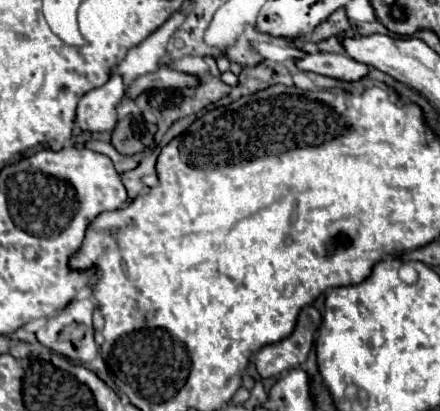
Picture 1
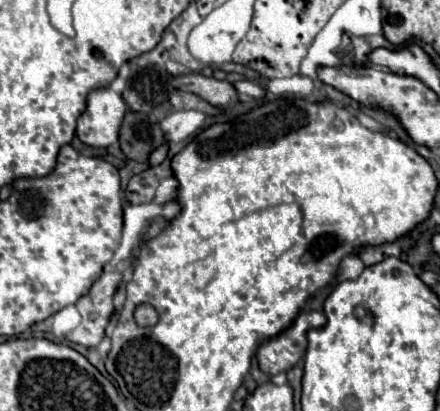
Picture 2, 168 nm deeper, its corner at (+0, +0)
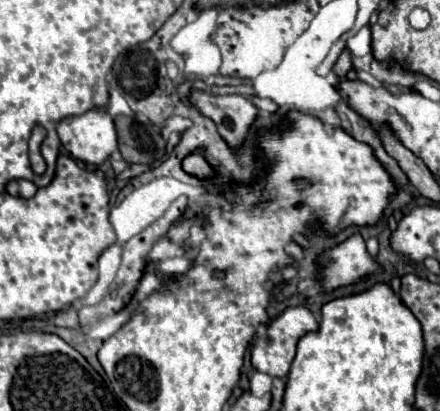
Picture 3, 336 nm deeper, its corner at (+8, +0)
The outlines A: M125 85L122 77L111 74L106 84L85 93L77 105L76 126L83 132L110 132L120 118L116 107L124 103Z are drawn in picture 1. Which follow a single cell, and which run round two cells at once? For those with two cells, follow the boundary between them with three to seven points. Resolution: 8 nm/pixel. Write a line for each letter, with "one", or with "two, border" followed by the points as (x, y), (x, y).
A: one

